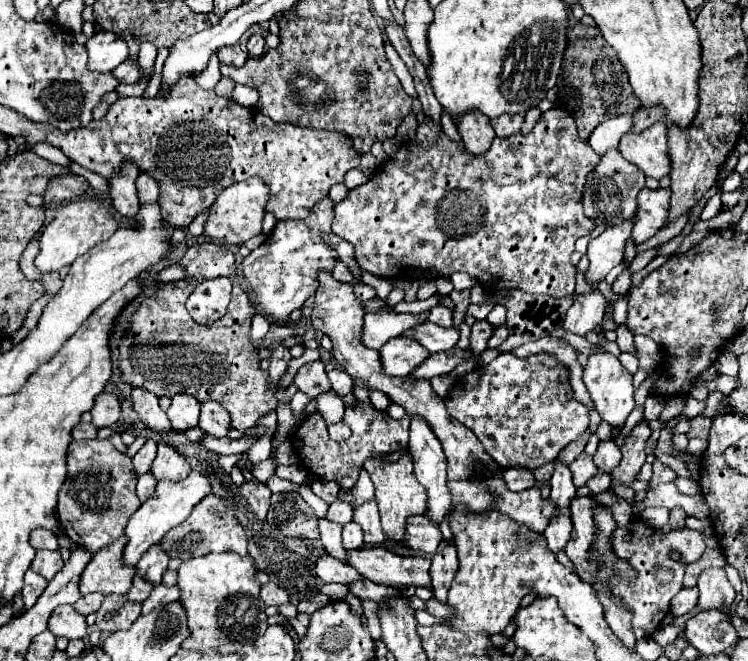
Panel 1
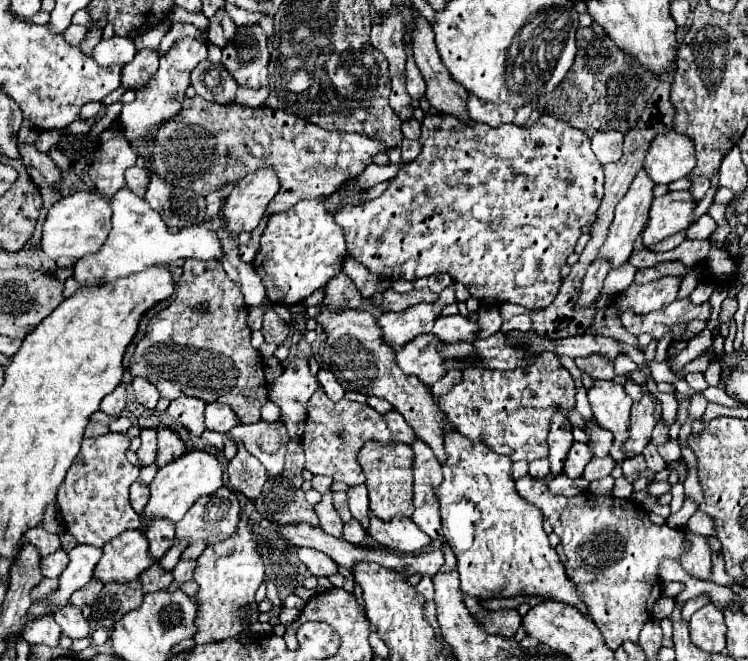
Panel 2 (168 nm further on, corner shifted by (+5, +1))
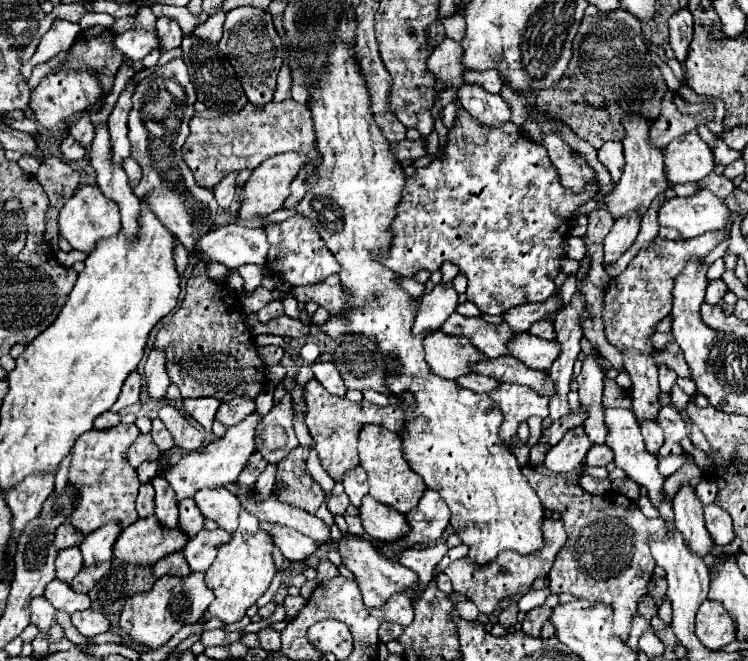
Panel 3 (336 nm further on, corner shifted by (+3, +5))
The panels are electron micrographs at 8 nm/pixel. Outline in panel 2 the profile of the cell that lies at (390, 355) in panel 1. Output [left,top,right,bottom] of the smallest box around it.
[396,333,448,385]

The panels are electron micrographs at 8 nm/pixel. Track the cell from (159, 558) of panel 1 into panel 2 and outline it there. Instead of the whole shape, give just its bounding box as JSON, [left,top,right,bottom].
[146,519,174,559]

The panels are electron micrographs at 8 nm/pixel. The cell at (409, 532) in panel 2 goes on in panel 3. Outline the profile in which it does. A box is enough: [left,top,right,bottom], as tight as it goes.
[360,495,410,543]

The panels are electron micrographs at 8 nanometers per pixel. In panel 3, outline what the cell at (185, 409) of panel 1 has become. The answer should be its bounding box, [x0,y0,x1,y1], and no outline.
[184,397,220,429]

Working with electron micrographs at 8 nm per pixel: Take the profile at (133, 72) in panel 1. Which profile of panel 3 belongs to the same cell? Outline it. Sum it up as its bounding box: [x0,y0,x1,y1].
[156,17,184,51]

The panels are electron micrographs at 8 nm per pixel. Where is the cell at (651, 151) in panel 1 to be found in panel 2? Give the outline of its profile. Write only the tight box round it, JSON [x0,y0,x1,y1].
[644,131,694,185]

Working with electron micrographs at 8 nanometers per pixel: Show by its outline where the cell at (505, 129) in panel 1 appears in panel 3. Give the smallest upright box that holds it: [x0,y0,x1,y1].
[458,83,512,127]

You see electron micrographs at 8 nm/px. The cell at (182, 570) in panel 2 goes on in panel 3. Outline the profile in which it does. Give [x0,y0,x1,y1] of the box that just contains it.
[182,529,230,571]

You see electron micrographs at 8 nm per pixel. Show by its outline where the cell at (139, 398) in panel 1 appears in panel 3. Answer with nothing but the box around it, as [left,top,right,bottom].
[144,349,170,399]

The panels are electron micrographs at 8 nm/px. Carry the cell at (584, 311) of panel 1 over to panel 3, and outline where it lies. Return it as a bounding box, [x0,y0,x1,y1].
[604,213,640,267]

